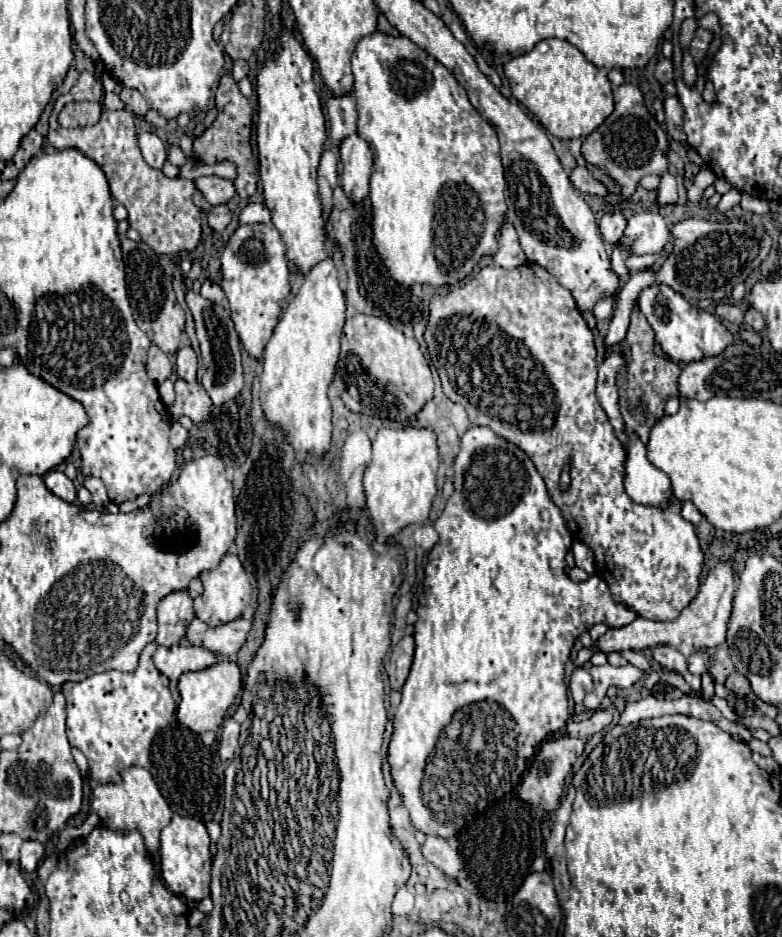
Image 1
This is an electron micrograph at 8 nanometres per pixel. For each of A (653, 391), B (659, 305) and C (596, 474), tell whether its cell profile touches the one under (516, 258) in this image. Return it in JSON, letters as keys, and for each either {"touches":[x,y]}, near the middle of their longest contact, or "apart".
{"A":"apart","B":"apart","C":{"touches":[509,268]}}

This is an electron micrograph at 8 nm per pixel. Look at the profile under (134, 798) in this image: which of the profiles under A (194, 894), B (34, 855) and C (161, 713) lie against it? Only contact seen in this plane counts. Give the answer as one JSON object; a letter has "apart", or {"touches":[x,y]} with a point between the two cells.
{"A":{"touches":[161,830]},"B":"apart","C":{"touches":[121,770]}}

